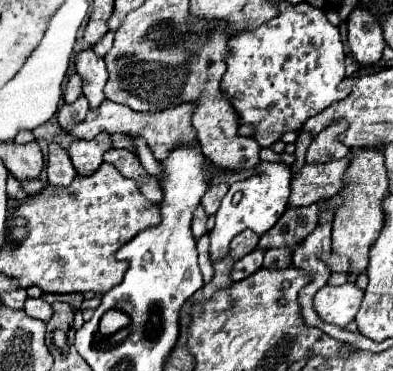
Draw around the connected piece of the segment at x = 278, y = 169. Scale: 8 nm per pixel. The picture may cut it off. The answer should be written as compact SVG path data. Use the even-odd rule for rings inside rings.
M259 163L257 175L239 183L233 183L227 191L227 195L221 201L221 207L217 211L217 223L209 231L209 261L221 261L219 255L225 255L229 251L229 243L235 235L239 235L245 229L253 229L255 233L263 235L277 223L277 219L287 209L289 199L289 183L291 183L291 169L285 163Z

